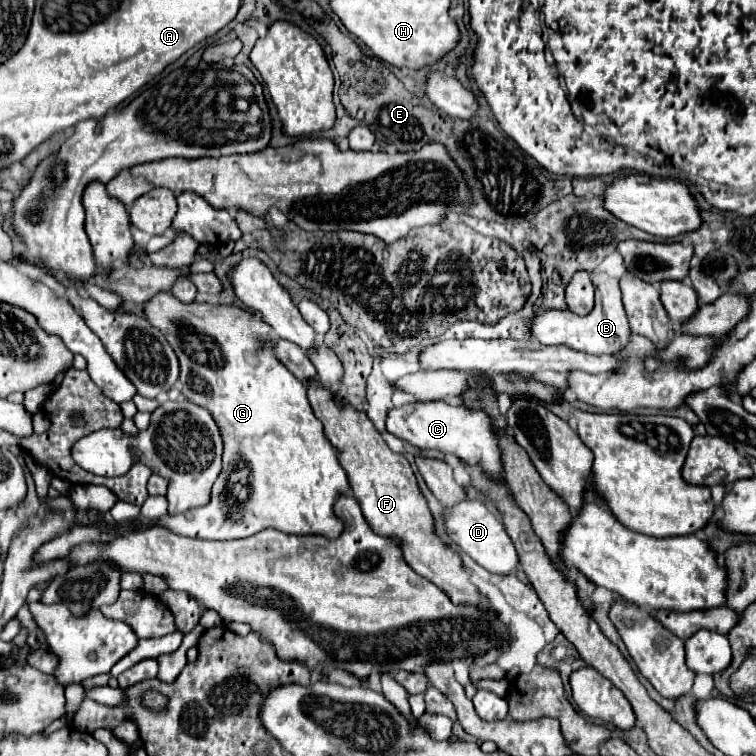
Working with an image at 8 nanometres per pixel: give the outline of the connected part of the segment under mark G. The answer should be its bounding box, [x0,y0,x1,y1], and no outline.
[138,292,350,540]

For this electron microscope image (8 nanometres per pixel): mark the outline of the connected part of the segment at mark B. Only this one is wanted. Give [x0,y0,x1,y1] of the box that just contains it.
[532,274,630,354]

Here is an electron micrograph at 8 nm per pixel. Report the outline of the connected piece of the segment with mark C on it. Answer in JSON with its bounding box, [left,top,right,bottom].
[386,400,506,482]

